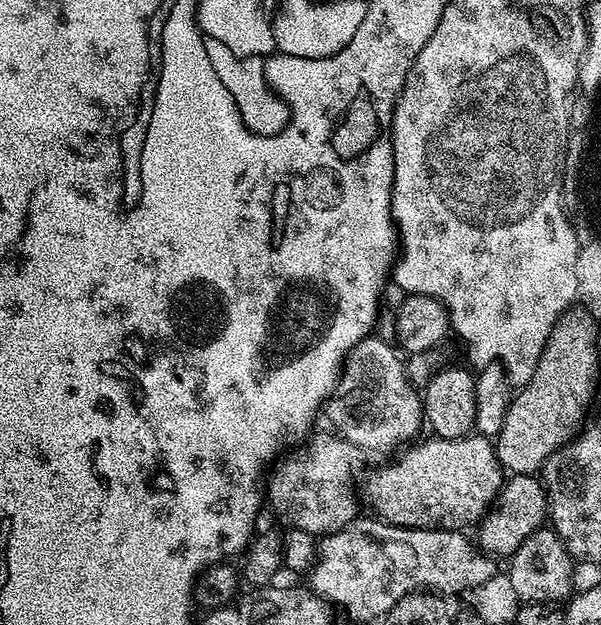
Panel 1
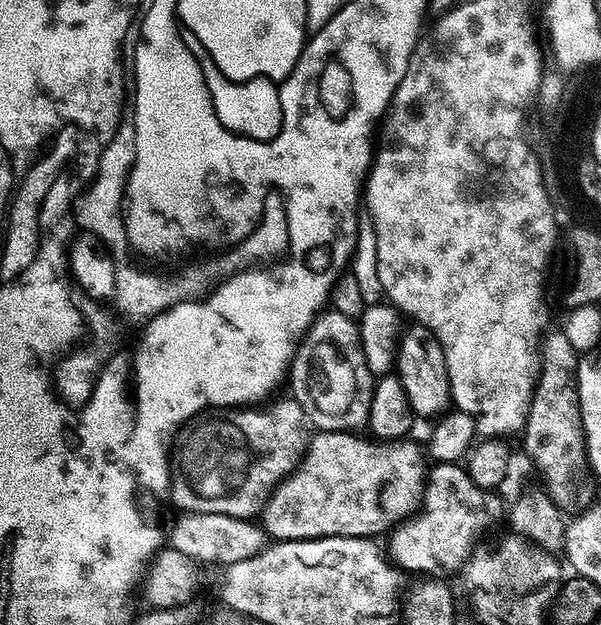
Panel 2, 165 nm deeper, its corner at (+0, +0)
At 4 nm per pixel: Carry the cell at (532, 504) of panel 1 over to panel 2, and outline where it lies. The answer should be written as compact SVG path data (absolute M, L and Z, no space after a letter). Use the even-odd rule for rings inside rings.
M433 463L426 476L420 511L397 524L390 533L392 541L386 544L386 548L391 559L409 573L428 572L424 574L432 578L441 575L440 568L444 572L459 573L477 551L476 543L491 528L505 523L506 500L504 504L500 494L474 483L467 467L459 463Z

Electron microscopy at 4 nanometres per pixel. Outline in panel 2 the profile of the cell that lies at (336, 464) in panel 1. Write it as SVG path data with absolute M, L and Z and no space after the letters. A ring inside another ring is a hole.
M291 398L280 400L277 404L269 403L267 406L237 406L234 408L214 408L205 410L191 416L186 423L180 427L176 433L172 447L170 449L170 467L172 470L172 491L170 493L171 503L176 503L180 510L184 512L201 512L202 514L230 514L234 518L242 518L243 520L251 520L259 517L263 513L266 502L272 497L272 492L283 482L286 476L295 472L299 467L304 453L308 451L308 443L310 441L310 425L308 423L308 415L306 410L302 410L302 406L298 406L298 402Z

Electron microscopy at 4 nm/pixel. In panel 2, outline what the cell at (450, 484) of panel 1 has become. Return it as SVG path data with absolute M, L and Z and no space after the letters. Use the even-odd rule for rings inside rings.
M317 431L315 435L311 437L311 440L308 443L308 451L304 453L304 458L301 460L299 467L296 468L295 472L292 472L291 475L286 476L281 482L280 485L272 492L272 497L266 502L266 506L264 507L262 513L262 527L265 532L268 533L269 537L273 541L279 542L282 540L317 540L322 536L367 536L369 538L380 538L380 535L391 533L392 529L396 527L397 524L405 521L410 516L416 515L417 512L420 511L423 502L424 502L424 485L426 483L426 464L424 468L424 460L426 461L426 452L423 447L420 448L415 444L414 441L410 440L411 438L401 438L401 439L377 439L377 438L369 438L367 440L366 437L360 436L364 434L357 434L356 432L322 432Z

